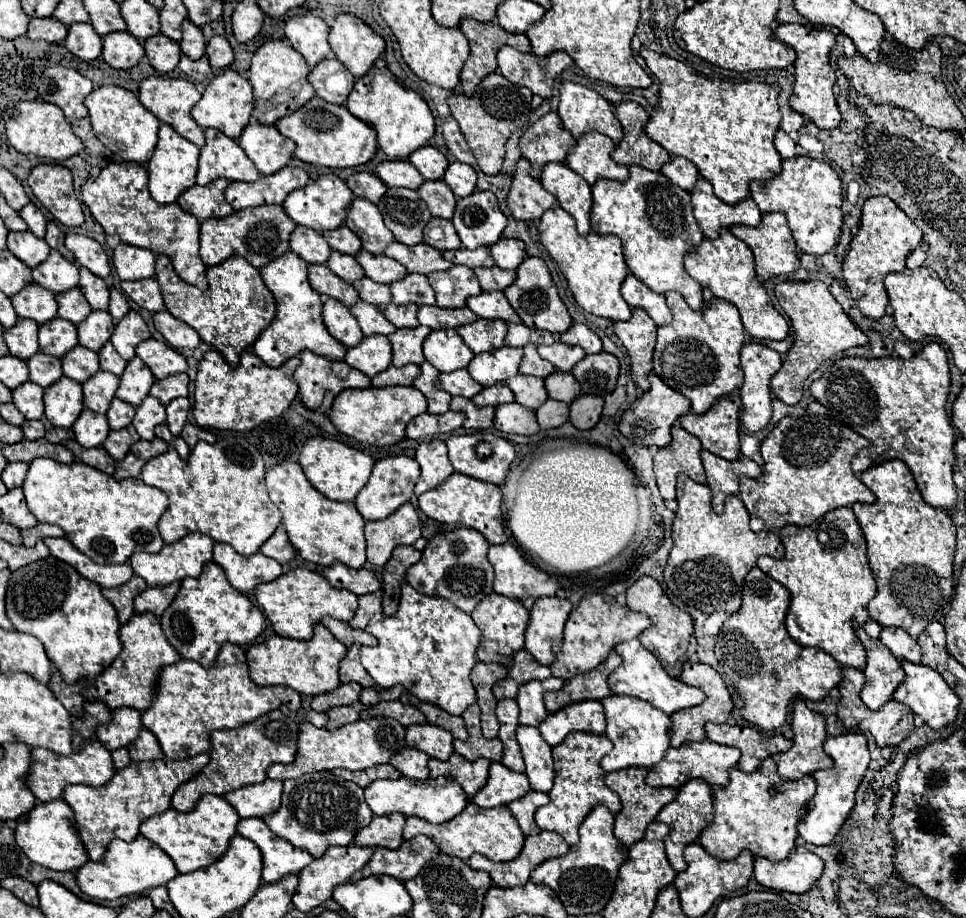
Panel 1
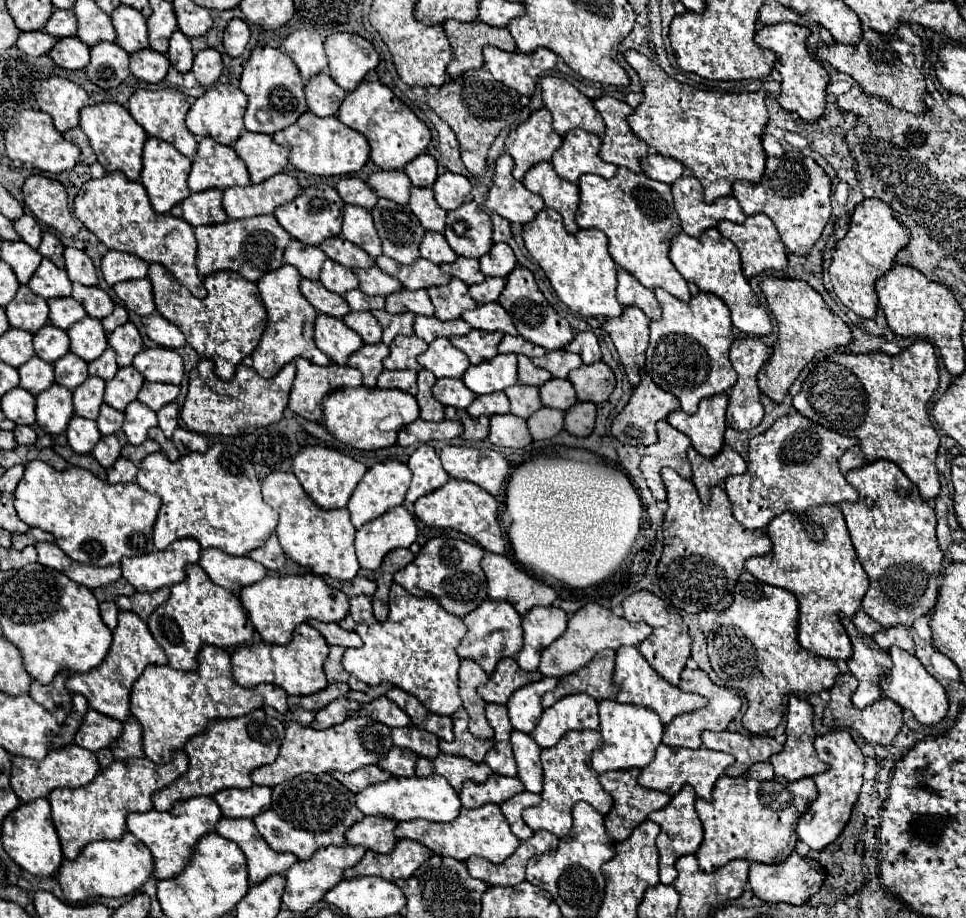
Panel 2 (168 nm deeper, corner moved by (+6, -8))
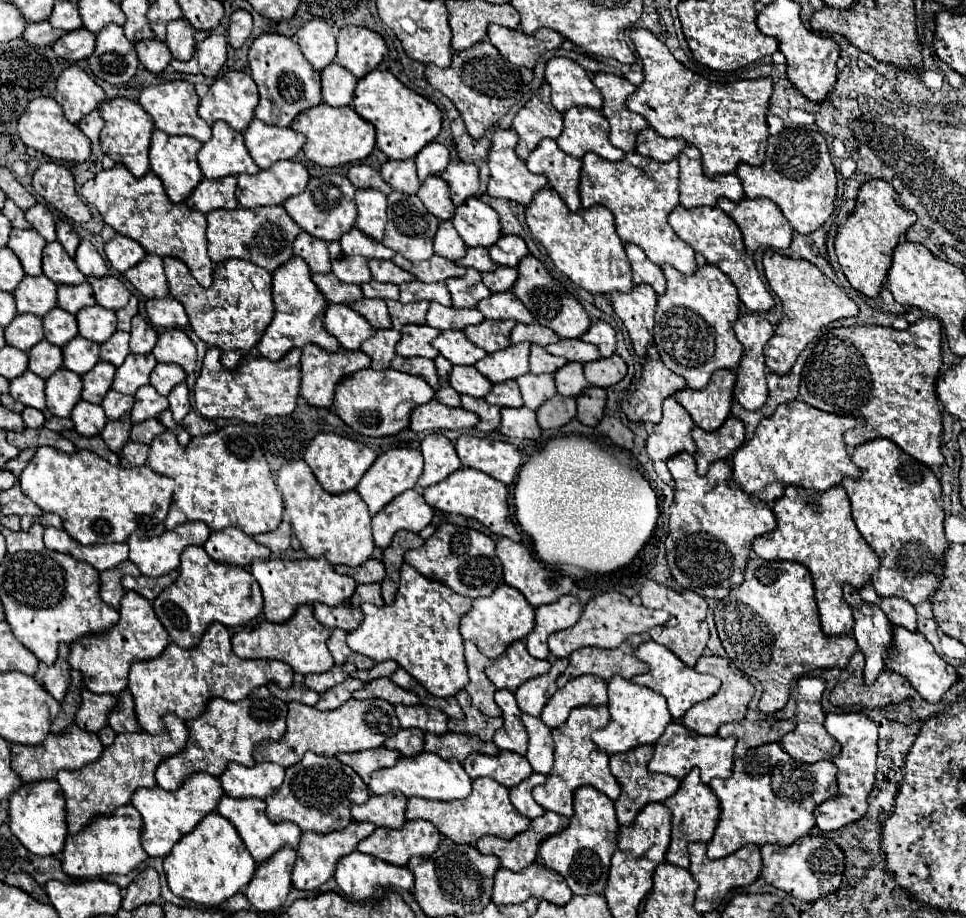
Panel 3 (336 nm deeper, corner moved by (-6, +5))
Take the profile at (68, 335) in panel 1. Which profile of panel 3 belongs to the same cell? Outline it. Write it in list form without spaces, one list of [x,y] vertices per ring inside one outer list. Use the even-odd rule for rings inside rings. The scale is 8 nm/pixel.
[[[61,308],[49,310],[49,314],[45,314],[41,320],[45,330],[45,340],[53,342],[55,346],[65,346],[71,338],[77,336],[75,316]]]

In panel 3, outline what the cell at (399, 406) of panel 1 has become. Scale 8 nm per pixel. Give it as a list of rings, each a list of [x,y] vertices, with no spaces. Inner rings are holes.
[[[387,368],[383,372],[377,370],[361,370],[351,376],[345,376],[337,388],[335,388],[335,414],[355,432],[365,434],[365,436],[393,436],[409,426],[409,416],[405,418],[395,418],[395,408],[401,402],[409,402],[411,406],[427,404],[435,396],[433,388],[417,376],[397,372],[393,368]]]

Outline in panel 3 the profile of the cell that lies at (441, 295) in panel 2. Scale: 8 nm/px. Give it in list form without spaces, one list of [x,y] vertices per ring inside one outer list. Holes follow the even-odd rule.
[[[467,268],[463,278],[449,278],[445,284],[451,292],[455,308],[475,308],[479,300],[491,296],[489,288],[481,282],[481,274],[471,268]]]

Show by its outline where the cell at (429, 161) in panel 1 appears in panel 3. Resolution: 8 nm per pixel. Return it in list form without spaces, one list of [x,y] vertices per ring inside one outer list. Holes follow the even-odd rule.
[[[431,142],[417,154],[415,162],[419,180],[425,180],[427,176],[439,176],[449,164],[449,150],[443,144]]]

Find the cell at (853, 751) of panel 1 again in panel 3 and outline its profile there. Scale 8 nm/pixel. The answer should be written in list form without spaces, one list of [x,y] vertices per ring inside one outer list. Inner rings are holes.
[[[845,712],[845,714],[827,714],[825,728],[841,744],[841,752],[833,760],[839,768],[837,772],[839,792],[833,800],[827,800],[821,806],[817,806],[815,820],[821,832],[831,832],[859,820],[867,812],[867,796],[873,790],[873,782],[875,782],[877,726],[863,712]]]

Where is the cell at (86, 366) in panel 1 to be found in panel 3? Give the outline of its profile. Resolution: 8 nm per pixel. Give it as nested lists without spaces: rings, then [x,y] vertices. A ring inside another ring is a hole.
[[[77,336],[63,346],[63,366],[79,376],[89,372],[97,362],[99,362],[99,344],[91,340]]]

